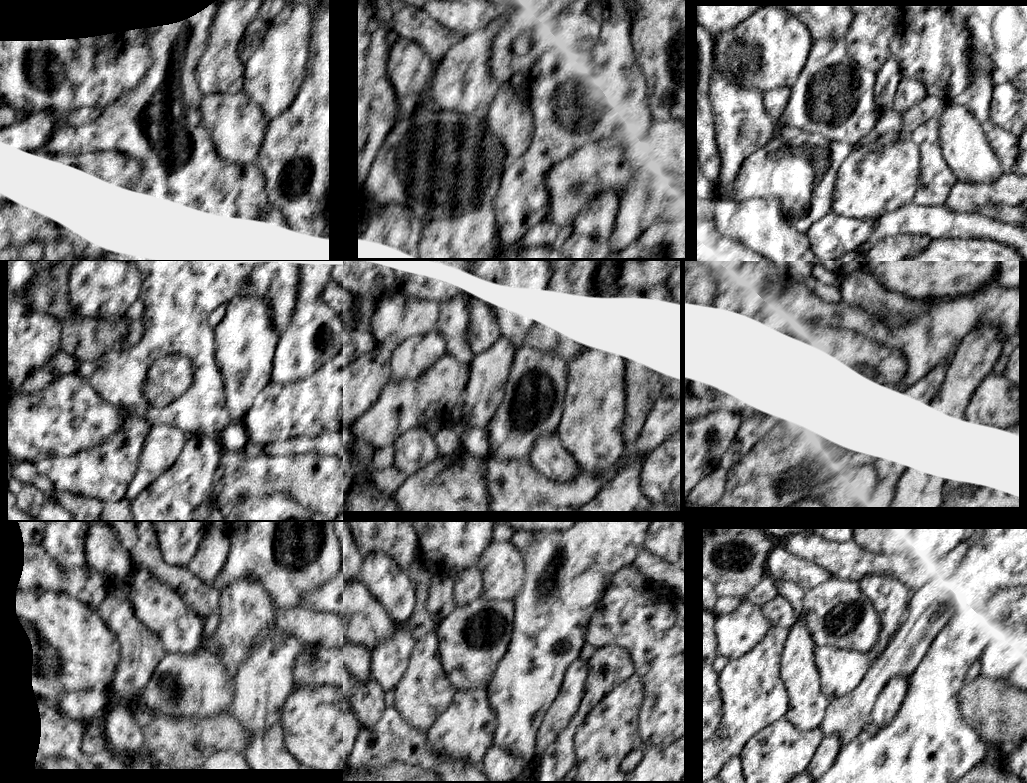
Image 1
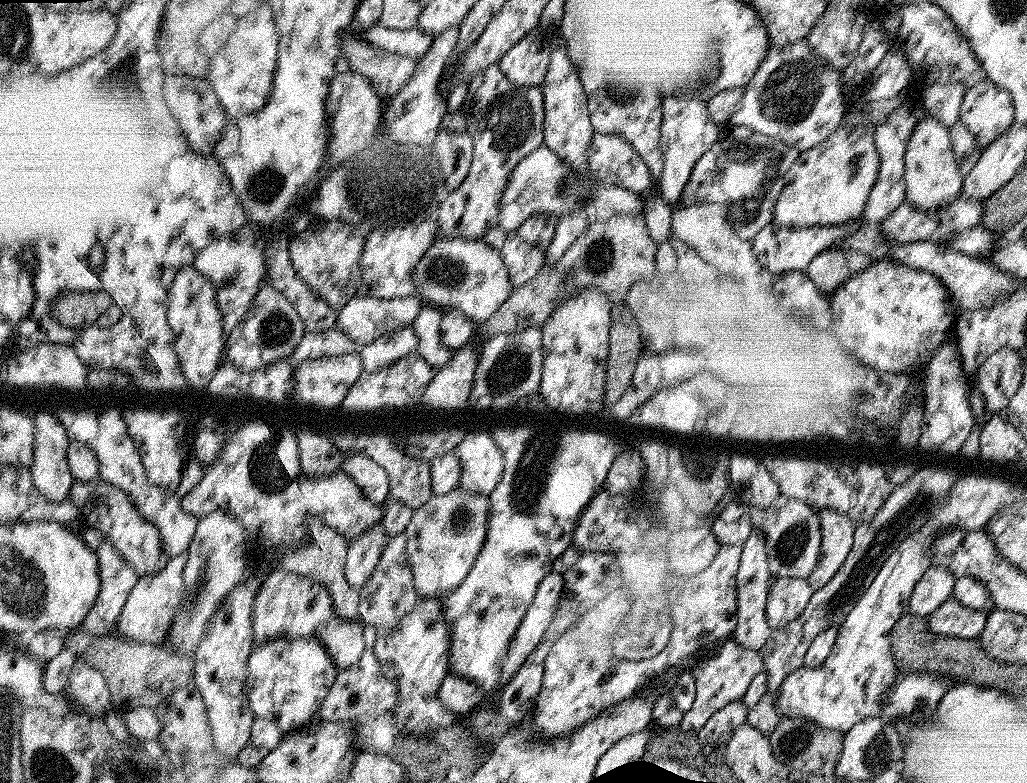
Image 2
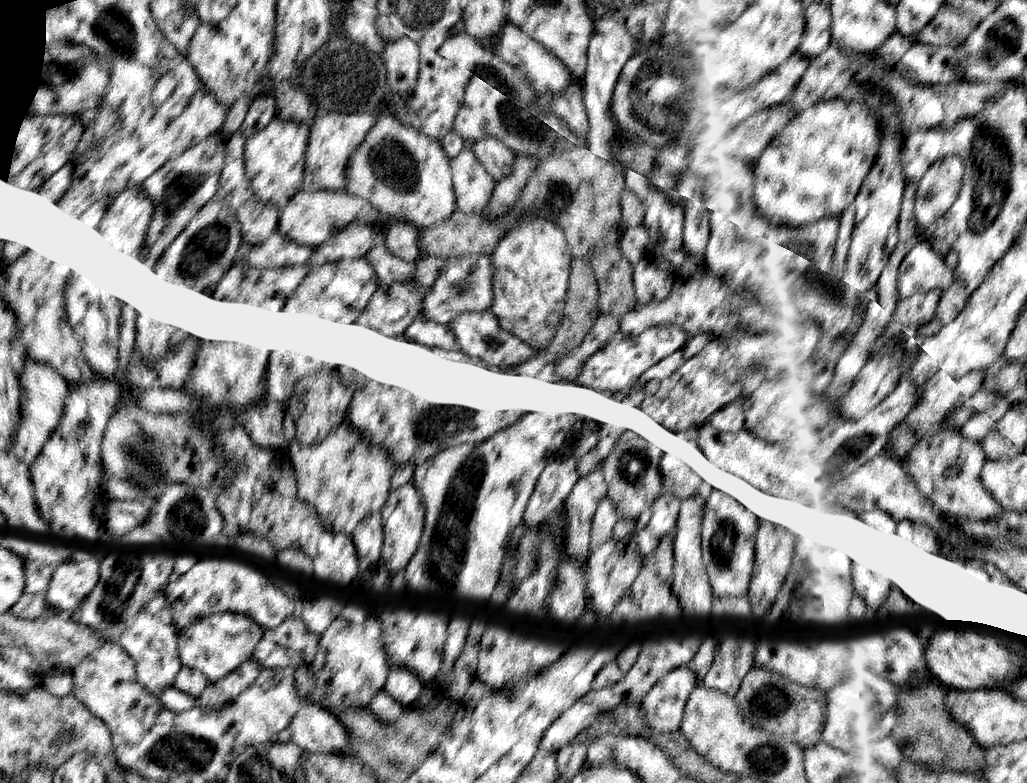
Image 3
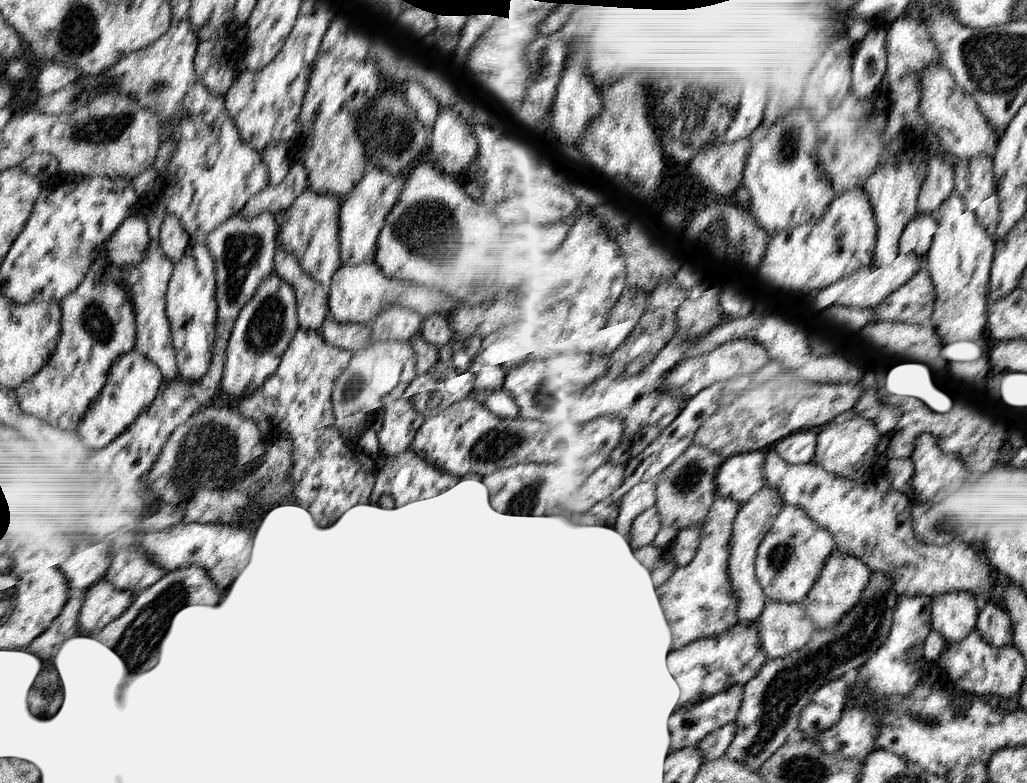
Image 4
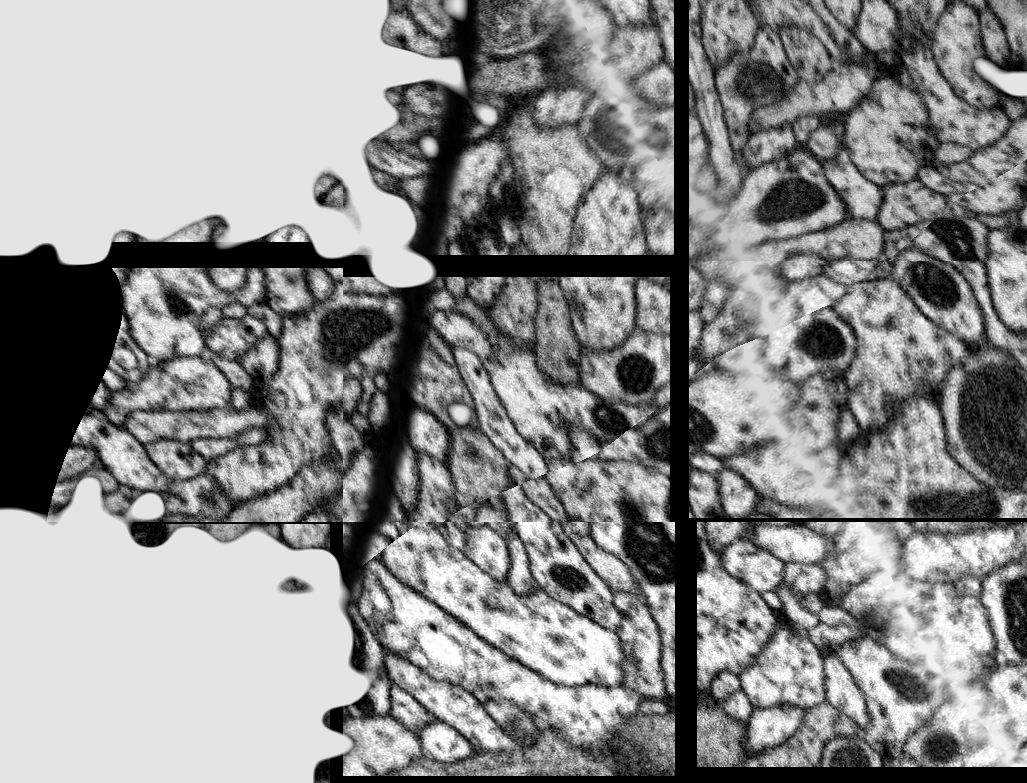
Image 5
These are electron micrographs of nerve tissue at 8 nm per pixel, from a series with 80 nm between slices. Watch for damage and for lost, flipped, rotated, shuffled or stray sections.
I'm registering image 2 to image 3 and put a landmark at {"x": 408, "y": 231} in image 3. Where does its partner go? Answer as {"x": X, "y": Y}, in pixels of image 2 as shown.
{"x": 458, "y": 324}

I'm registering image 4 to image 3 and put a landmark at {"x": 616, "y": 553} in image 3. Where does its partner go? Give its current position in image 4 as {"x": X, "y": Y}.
{"x": 659, "y": 550}

